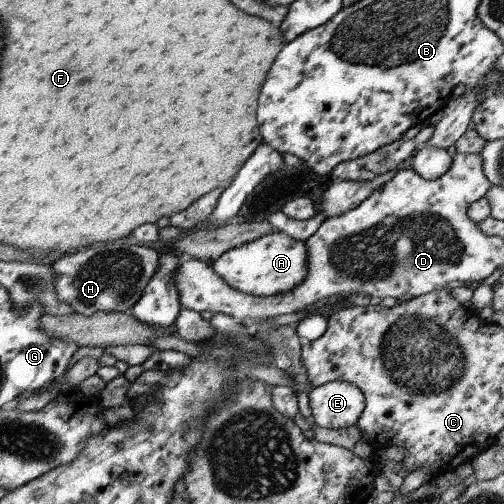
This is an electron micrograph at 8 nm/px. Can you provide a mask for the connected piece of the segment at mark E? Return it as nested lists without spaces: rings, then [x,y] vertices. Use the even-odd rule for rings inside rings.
[[[331,381],[311,388],[308,397],[310,422],[327,429],[354,426],[364,408],[359,388],[344,381]]]

